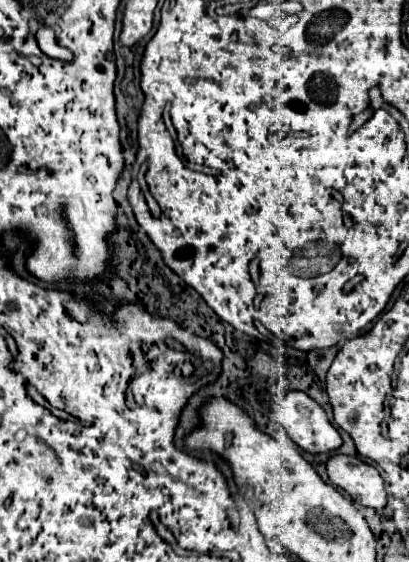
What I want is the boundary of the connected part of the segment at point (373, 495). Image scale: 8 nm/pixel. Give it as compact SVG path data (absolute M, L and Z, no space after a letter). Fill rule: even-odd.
M348 455L330 457L326 467L332 485L344 489L354 501L376 511L386 507L386 489L376 467Z

